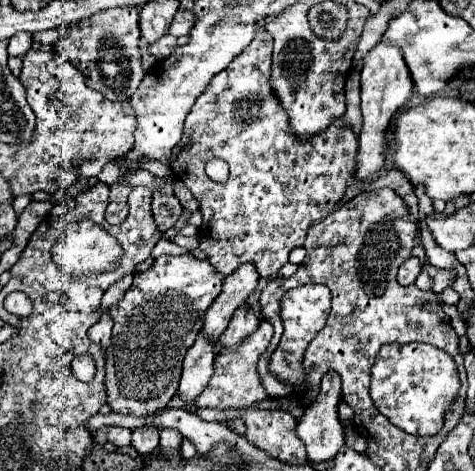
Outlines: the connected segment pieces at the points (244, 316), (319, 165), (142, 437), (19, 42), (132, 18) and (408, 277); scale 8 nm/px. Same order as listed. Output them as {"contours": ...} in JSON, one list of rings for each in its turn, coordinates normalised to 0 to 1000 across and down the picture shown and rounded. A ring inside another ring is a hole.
{"contours":[[[[526,643],[505,648],[497,656],[497,665],[488,669],[476,707],[467,707],[463,732],[467,737],[493,737],[493,732],[501,732],[501,724],[509,724],[514,715],[522,715],[543,694],[543,682],[547,682],[547,673],[539,669],[539,660],[531,656]]],[[[547,49],[535,87],[497,117],[467,155],[455,155],[434,193],[413,210],[392,248],[387,287],[356,338],[364,369],[387,384],[421,427],[421,452],[429,461],[421,482],[421,529],[438,541],[455,575],[472,584],[484,584],[509,558],[535,558],[547,588],[564,592],[568,584],[581,584],[585,571],[606,558],[611,533],[640,520],[648,482],[703,448],[707,431],[724,418],[737,372],[749,363],[754,304],[741,274],[720,253],[653,299],[623,299],[623,291],[611,287],[602,240],[594,240],[594,227],[564,180],[568,117],[573,79],[556,62],[556,49]],[[446,333],[463,333],[484,350],[480,393],[459,393],[429,367],[429,346]]],[[[299,907],[278,915],[278,949],[291,966],[316,966],[333,949],[333,911]]],[[[34,70],[17,91],[17,113],[46,121],[63,104],[63,96],[67,96],[67,74],[63,70]]],[[[227,19],[223,28],[206,28],[189,40],[156,49],[118,91],[118,113],[147,125],[173,151],[173,159],[181,163],[181,176],[194,189],[223,197],[223,206],[232,206],[236,214],[269,214],[291,189],[299,163],[307,159],[295,134],[295,91],[299,87],[295,87],[295,62],[291,62],[291,19]]],[[[859,546],[846,563],[842,563],[842,571],[838,571],[838,601],[842,605],[867,605],[872,597],[876,597],[876,588],[880,588],[880,580],[888,575],[888,567],[884,567],[884,550],[876,550],[876,546]]]]}

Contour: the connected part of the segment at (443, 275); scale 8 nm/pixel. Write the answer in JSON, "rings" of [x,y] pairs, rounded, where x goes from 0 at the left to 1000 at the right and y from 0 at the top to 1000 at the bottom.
{"rings":[[[922,571],[914,580],[914,588],[909,588],[909,618],[914,622],[926,622],[939,609],[947,609],[952,605],[952,588],[956,588],[956,580],[947,580],[943,571]]]}

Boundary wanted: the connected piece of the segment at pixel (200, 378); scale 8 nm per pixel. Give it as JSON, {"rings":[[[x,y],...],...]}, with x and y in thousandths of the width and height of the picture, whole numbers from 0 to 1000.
{"rings":[[[425,707],[417,711],[413,728],[387,758],[383,775],[383,800],[375,817],[375,843],[387,856],[408,851],[438,817],[446,800],[446,771],[451,771],[451,732],[434,732],[425,724]]]}

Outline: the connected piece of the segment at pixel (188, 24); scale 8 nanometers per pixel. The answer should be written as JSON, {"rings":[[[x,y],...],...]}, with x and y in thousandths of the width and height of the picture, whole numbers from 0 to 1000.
{"rings":[[[375,23],[358,53],[358,74],[366,74],[366,79],[396,74],[408,57],[408,45],[413,45],[413,32],[404,23]]]}

